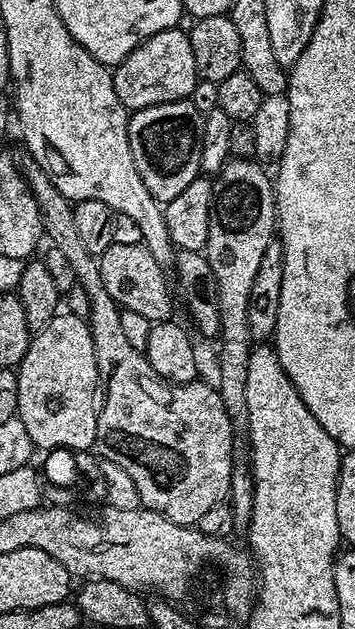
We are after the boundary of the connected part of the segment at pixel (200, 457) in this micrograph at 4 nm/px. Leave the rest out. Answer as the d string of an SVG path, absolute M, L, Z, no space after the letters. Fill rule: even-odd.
M26 165L23 173L41 213L42 231L47 235L48 241L57 246L63 256L67 256L71 268L75 268L79 290L89 297L87 321L95 344L97 368L101 372L109 370L109 379L106 382L104 379L103 382L103 401L97 411L95 450L102 454L100 457L104 461L119 464L119 468L123 468L123 472L131 476L144 509L159 512L164 518L180 526L196 527L203 512L222 505L228 499L225 497L228 496L229 485L233 482L233 425L221 399L221 391L216 385L208 386L202 380L170 384L157 375L155 368L151 368L142 351L131 348L127 336L123 336L121 310L117 302L111 300L107 288L103 288L100 261L94 254L87 252L87 247L83 245L79 231L75 228L74 203L59 193L40 166Z

